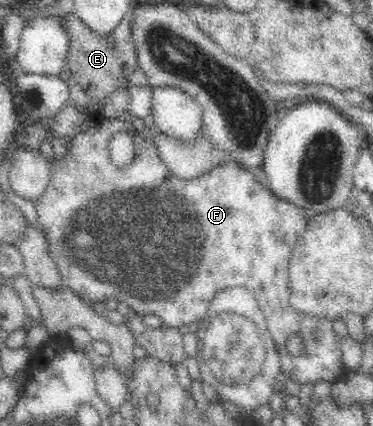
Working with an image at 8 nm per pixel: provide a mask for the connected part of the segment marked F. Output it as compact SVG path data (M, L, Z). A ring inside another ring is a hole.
M102 118L71 138L67 152L60 159L55 158L51 161L50 176L48 179L49 182L43 194L33 201L37 212L37 220L46 238L47 252L50 254L51 260L56 264L60 280L62 280L62 286L69 287L71 292L73 292L75 296L80 297L81 301L87 307L93 307L94 304L105 303L107 300L116 300L119 301L120 304L126 304L128 308L131 308L135 313L139 314L139 316L156 315L167 328L180 329L181 326L189 327L193 324L199 325L201 321L208 319L209 306L214 302L213 298L215 298L219 292L223 292L223 290L227 290L227 288L233 288L233 286L237 286L237 288L243 286L243 288L251 290L251 294L253 294L255 301L257 301L259 308L261 308L263 319L265 319L267 329L271 334L271 339L274 341L280 357L281 371L287 375L287 377L303 385L307 384L307 382L335 382L343 376L344 361L342 358L341 339L338 333L333 329L332 322L329 321L328 318L317 318L313 315L306 316L291 305L289 264L291 253L307 226L307 217L303 209L300 209L297 205L293 204L293 202L277 197L275 193L271 192L271 189L259 182L254 173L242 169L234 161L225 161L212 166L209 170L206 170L203 174L195 178L189 180L177 178L163 164L163 161L158 155L158 150L155 148L155 143L151 141L151 138L139 136L139 131L133 128L131 121L128 120L125 122L122 118ZM117 132L128 134L132 138L134 146L131 162L123 166L113 163L111 155L109 155L111 138L113 138L113 135L117 134ZM131 250L141 250L141 258L139 258L137 254L133 254ZM318 329L320 331L320 340L315 340L315 332L318 332ZM292 337L299 337L299 339L303 341L301 354L292 354L290 350L288 350L288 341Z

